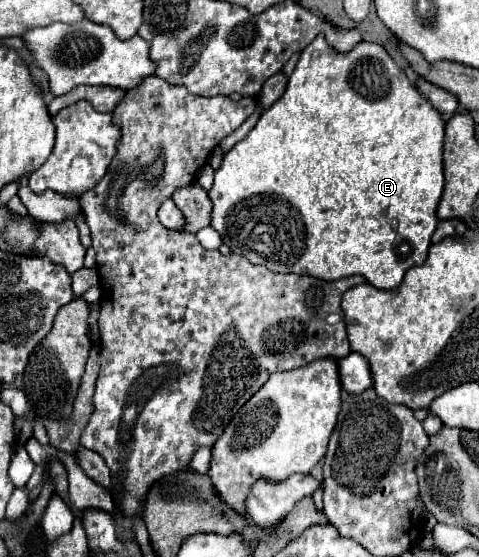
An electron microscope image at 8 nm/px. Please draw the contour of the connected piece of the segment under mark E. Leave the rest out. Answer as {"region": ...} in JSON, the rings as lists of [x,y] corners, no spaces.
{"region":[[[317,36],[311,46],[303,50],[289,78],[285,94],[261,114],[253,130],[223,156],[219,170],[215,170],[215,182],[209,190],[209,198],[213,202],[211,226],[221,234],[223,244],[227,244],[235,254],[241,254],[255,264],[265,264],[273,272],[309,274],[321,280],[339,280],[345,276],[361,274],[371,286],[379,290],[397,288],[405,272],[425,260],[427,248],[431,244],[431,234],[437,226],[435,208],[443,192],[443,138],[445,122],[441,114],[417,92],[417,88],[409,82],[405,72],[401,72],[401,68],[393,62],[383,46],[361,42],[349,54],[341,54],[333,50],[323,36]]]}

